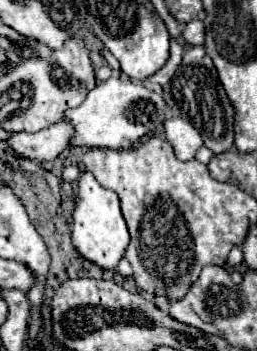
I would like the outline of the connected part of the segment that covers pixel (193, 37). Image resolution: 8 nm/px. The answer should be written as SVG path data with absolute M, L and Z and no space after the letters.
M199 18L191 20L189 24L185 24L183 40L187 44L205 44L205 24Z

